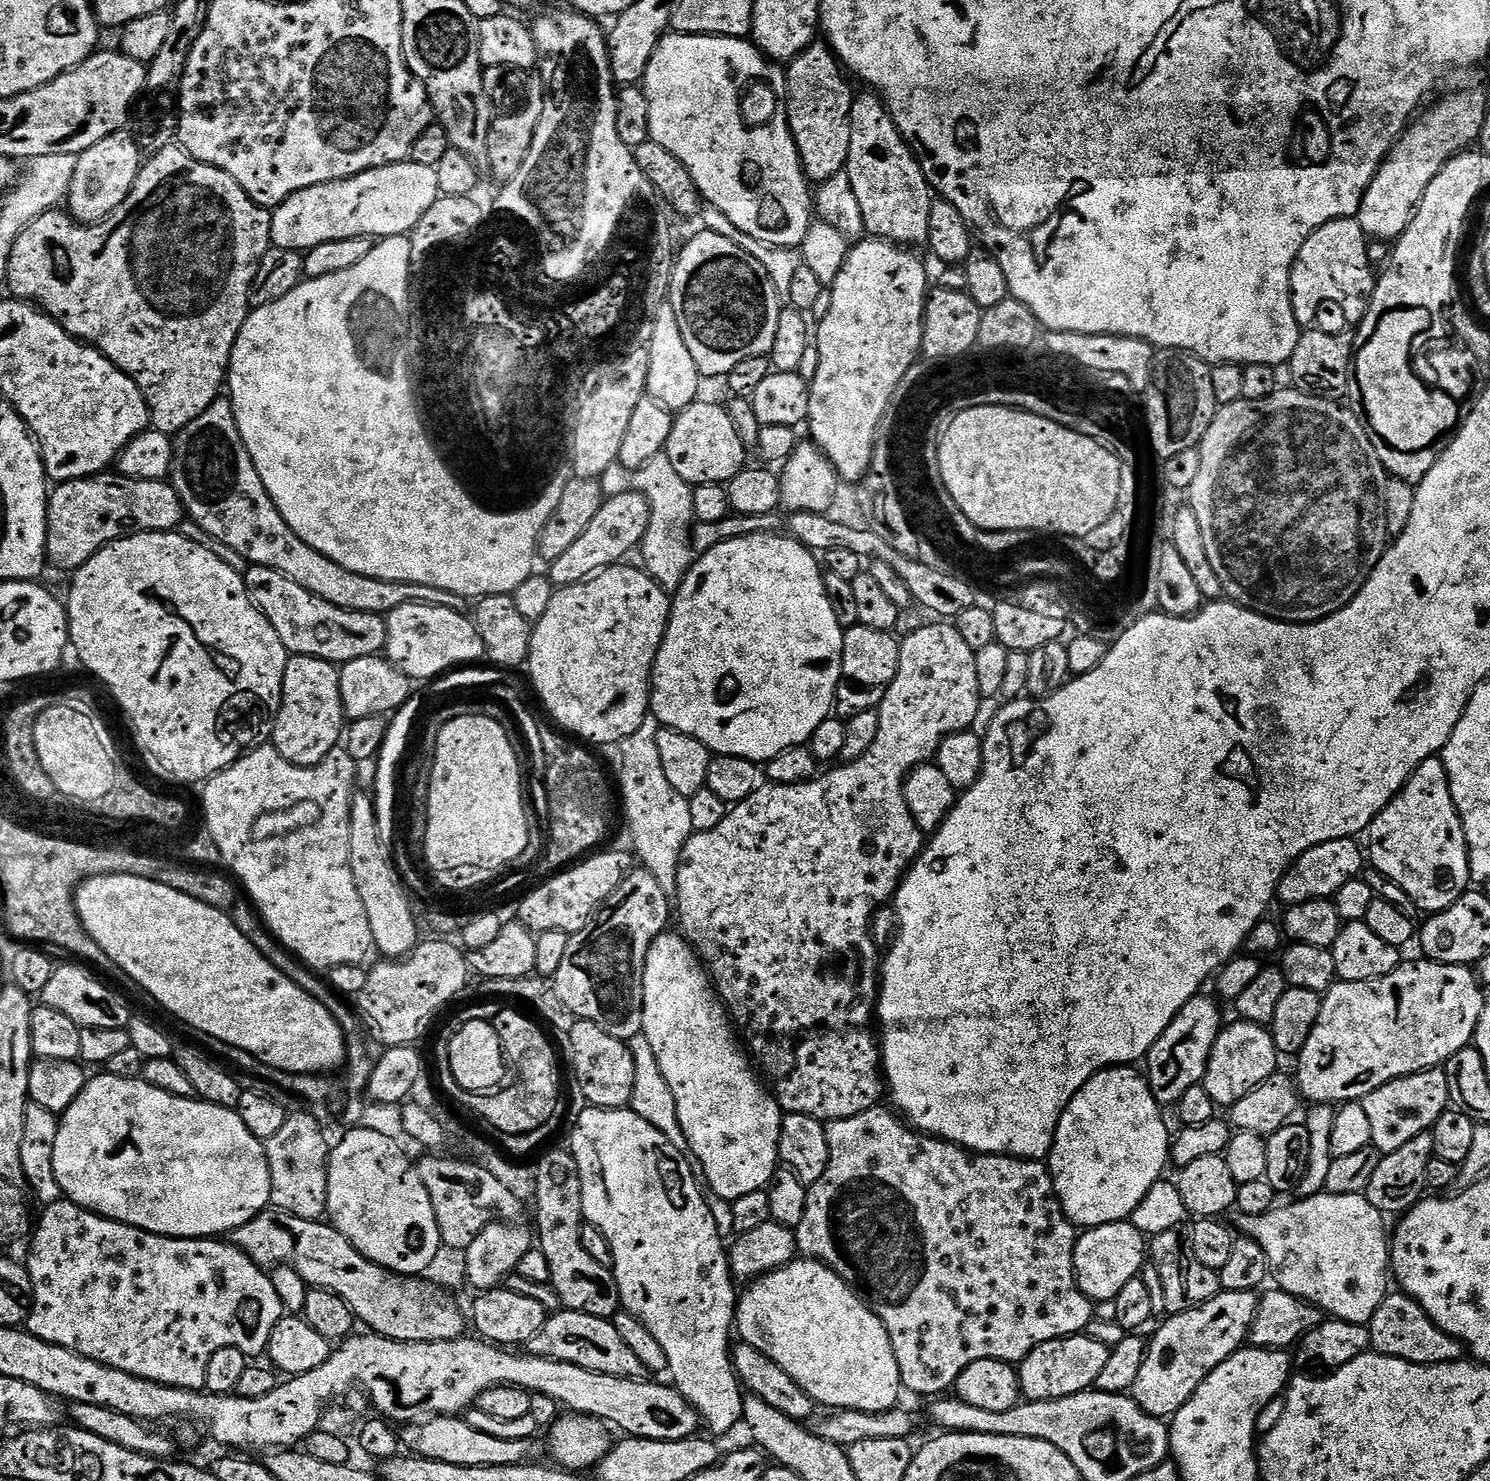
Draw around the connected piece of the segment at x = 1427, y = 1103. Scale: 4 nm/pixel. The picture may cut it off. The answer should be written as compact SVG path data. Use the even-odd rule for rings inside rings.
M1438 1067L1427 1068L1413 1076L1403 1076L1374 1090L1362 1103L1370 1117L1372 1147L1381 1154L1393 1152L1398 1150L1398 1146L1406 1146L1410 1138L1425 1135L1449 1107L1446 1074L1443 1067Z

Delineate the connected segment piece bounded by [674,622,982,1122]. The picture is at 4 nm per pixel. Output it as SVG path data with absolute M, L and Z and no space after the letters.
M934 623L936 624L928 624L925 628L916 628L908 637L900 640L898 670L894 674L894 682L890 682L880 703L878 734L866 754L862 754L857 760L829 767L825 776L824 773L817 775L816 779L808 780L805 784L761 783L756 792L750 794L750 798L746 798L741 804L731 805L726 818L722 818L722 822L718 822L714 830L693 832L680 854L674 893L674 916L675 919L676 916L680 919L679 931L695 948L696 955L700 957L700 963L704 965L731 1023L738 1029L746 1048L748 1043L747 1051L758 1068L760 1063L759 1071L762 1076L764 1071L763 1079L784 1114L806 1114L821 1122L845 1120L877 1107L881 1103L880 1095L885 1095L886 1092L886 1084L882 1079L882 1053L873 1028L878 999L878 949L870 925L875 913L895 897L905 872L912 867L926 844L925 833L920 831L920 827L908 812L904 782L912 769L929 763L935 757L938 746L947 736L955 732L967 732L973 727L972 723L975 722L982 703L976 674L976 653L970 650L970 646L966 646L966 642L962 642L961 635L951 623Z

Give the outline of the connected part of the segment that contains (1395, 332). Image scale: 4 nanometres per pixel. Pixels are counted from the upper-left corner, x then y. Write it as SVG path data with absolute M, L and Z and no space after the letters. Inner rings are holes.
M1396 312L1380 324L1380 332L1368 340L1368 348L1357 347L1354 352L1354 388L1360 391L1360 400L1364 403L1364 424L1368 429L1362 432L1363 439L1374 457L1389 473L1389 477L1404 480L1413 486L1430 474L1434 462L1451 446L1456 433L1464 424L1464 417L1472 413L1473 404L1448 404L1448 400L1432 400L1412 376L1408 376L1408 340L1428 324L1428 312Z

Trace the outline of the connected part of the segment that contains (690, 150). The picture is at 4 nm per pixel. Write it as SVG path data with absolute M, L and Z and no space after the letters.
M668 34L660 41L654 50L654 58L650 58L650 66L646 66L646 74L642 81L646 94L646 102L650 106L650 139L658 146L670 150L682 166L694 178L696 189L701 197L708 200L741 232L749 236L760 246L770 248L799 249L806 238L807 230L814 221L814 196L808 187L810 181L804 175L804 167L788 125L788 78L783 67L769 61L768 57L755 44L739 36L686 36L683 34Z

